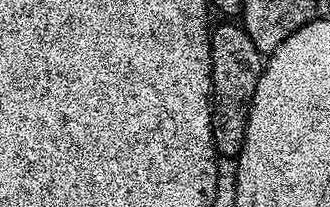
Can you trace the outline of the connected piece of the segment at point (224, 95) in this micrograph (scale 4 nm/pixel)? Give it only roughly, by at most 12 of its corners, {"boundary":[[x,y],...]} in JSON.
{"boundary":[[233,21],[209,37],[211,133],[235,157],[263,56]]}

